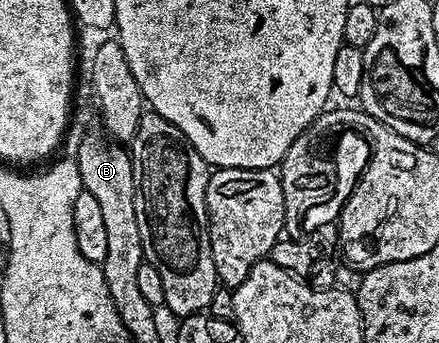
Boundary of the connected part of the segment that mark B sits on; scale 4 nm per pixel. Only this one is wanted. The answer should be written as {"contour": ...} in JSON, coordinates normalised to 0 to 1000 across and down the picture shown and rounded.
{"contour":[[[235,391],[200,394],[173,429],[169,461],[187,516],[191,554],[223,586],[235,647],[241,653],[241,749],[235,761],[237,822],[260,854],[271,837],[298,840],[314,808],[314,784],[328,764],[323,691],[314,679],[314,633],[305,633],[305,516],[301,458],[280,426],[246,429],[248,408]]]}

